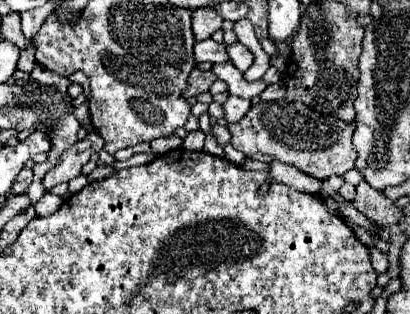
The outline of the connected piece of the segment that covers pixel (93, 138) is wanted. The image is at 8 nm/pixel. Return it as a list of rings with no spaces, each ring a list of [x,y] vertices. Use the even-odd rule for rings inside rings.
[[[88,132],[84,140],[80,140],[78,144],[74,144],[60,160],[60,164],[56,168],[52,168],[42,184],[44,184],[44,190],[50,192],[50,188],[62,184],[62,182],[70,182],[72,178],[80,176],[80,170],[82,166],[90,160],[90,156],[94,152],[100,152],[104,148],[104,140],[98,136],[98,132]]]

